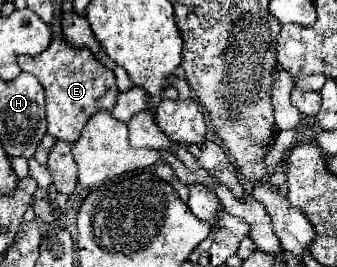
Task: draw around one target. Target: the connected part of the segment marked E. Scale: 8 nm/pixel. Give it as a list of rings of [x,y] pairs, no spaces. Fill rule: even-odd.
[[[54,40],[40,56],[20,56],[18,66],[34,74],[44,86],[46,94],[46,122],[48,134],[68,144],[80,138],[86,120],[100,110],[110,110],[118,98],[114,72],[92,56],[88,48],[72,48],[64,40]]]

